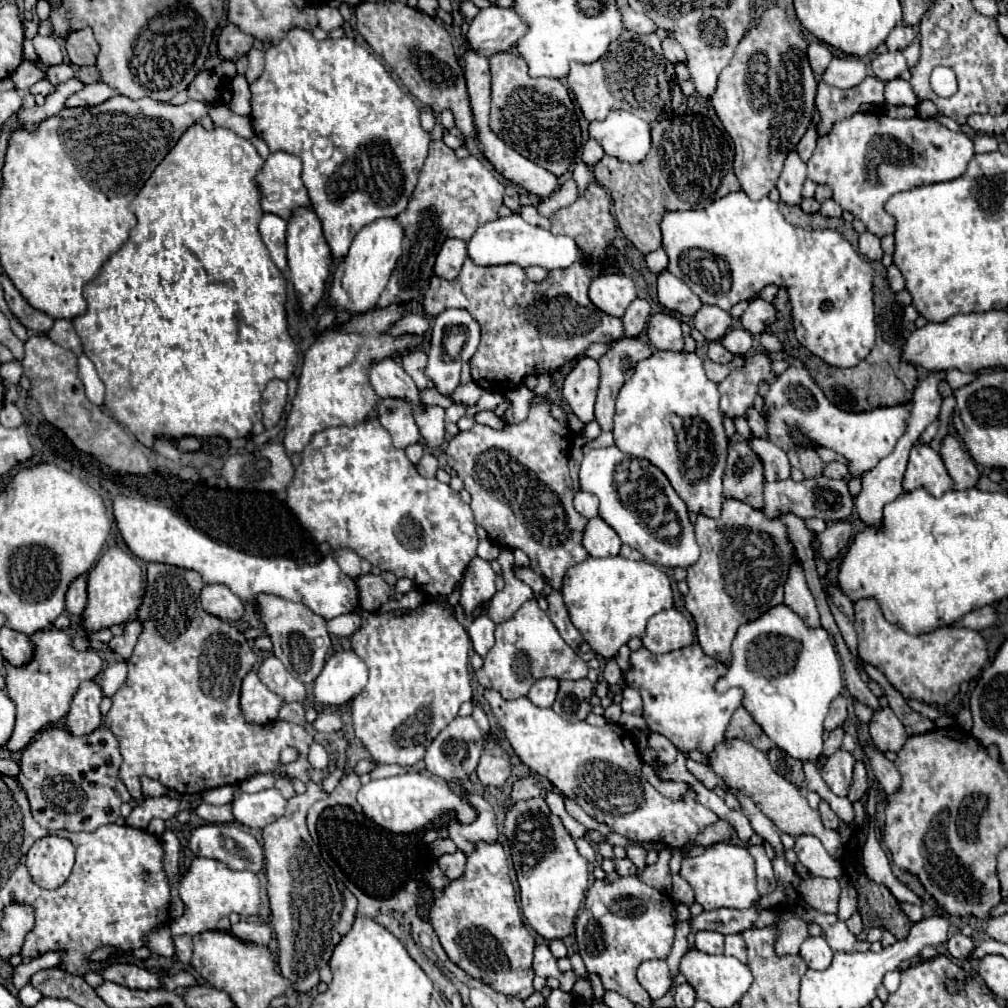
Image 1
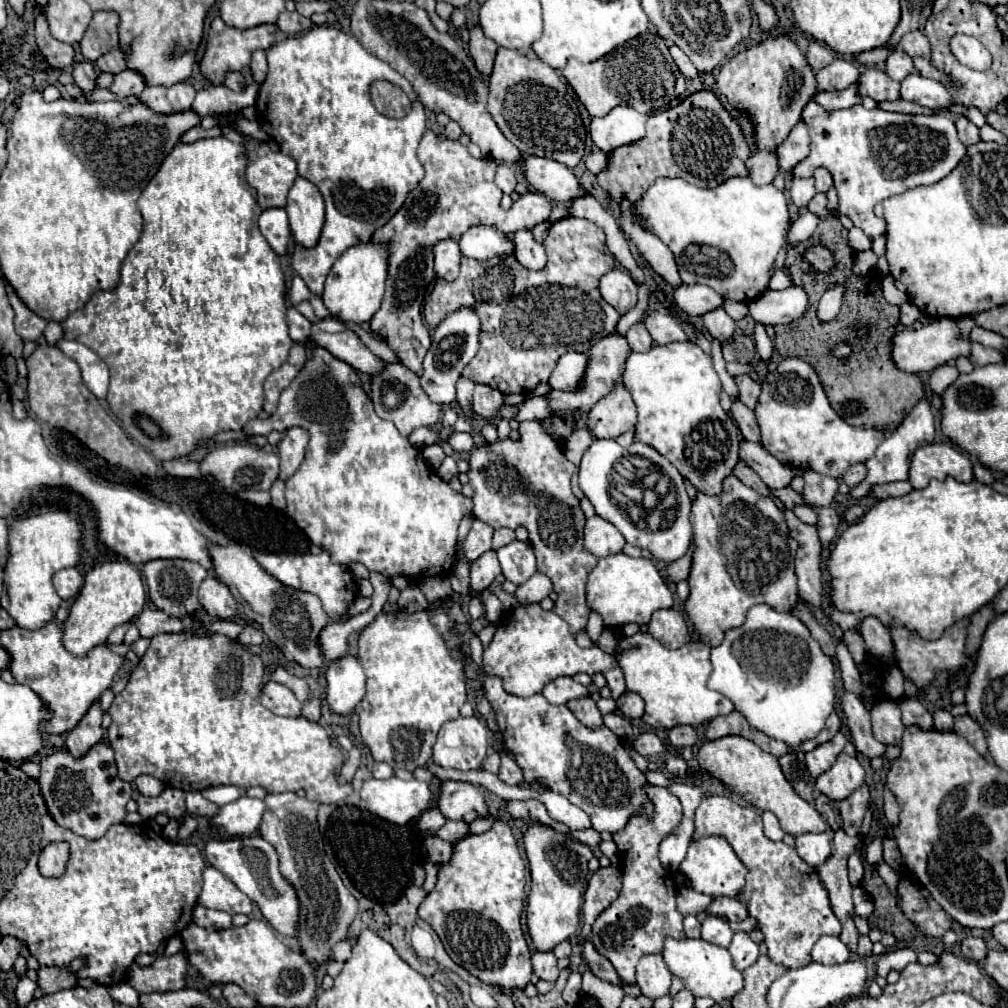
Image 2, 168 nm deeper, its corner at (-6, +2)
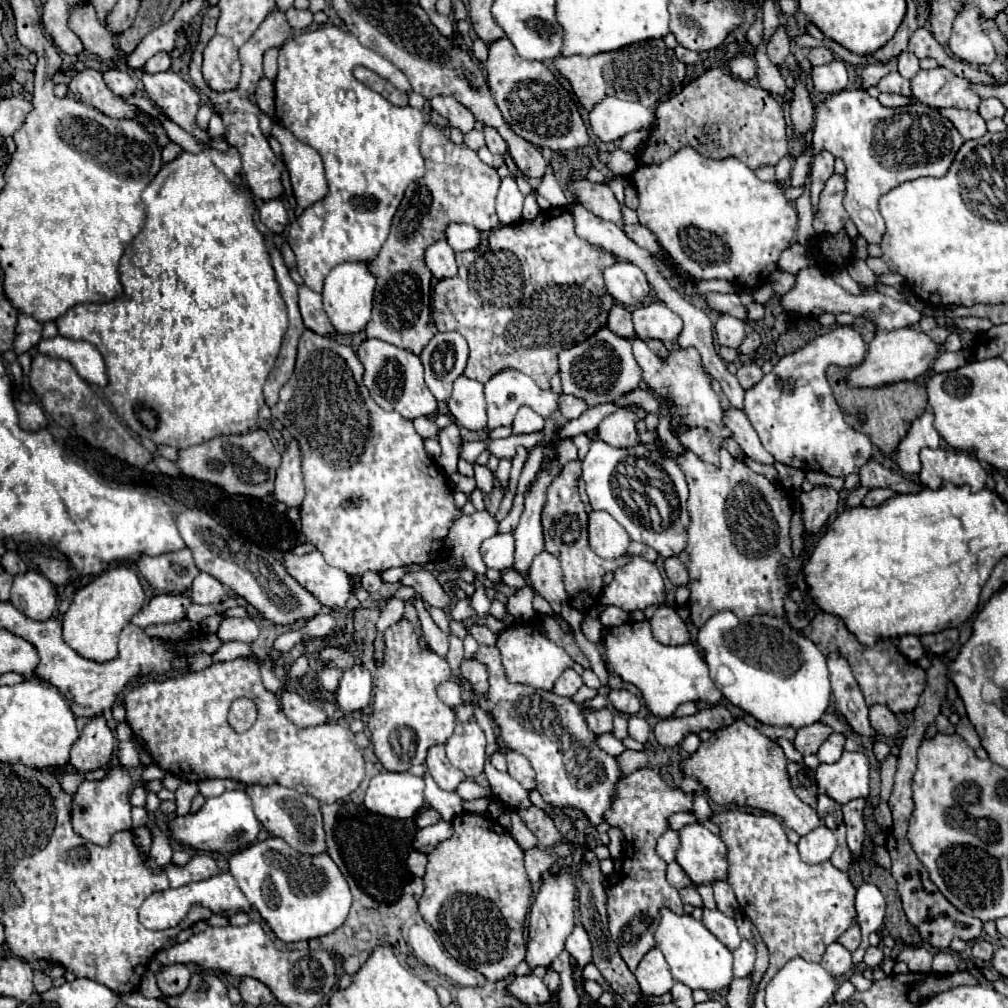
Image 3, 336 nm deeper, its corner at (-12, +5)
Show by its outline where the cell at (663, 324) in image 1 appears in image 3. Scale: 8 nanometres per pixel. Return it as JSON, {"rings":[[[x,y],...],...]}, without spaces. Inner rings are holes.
{"rings":[[[652,302],[632,310],[634,330],[640,340],[676,340],[682,332],[682,320],[664,302]]]}

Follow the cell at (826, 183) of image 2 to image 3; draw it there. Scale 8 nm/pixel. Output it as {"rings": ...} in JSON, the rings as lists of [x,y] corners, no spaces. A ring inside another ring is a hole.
{"rings":[[[820,152],[814,158],[814,168],[812,168],[812,208],[818,204],[818,194],[824,188],[824,182],[832,176],[834,172],[834,156],[830,152]]]}

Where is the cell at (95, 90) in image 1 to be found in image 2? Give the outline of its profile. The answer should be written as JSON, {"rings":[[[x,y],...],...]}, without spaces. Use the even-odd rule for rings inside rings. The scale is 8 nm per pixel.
{"rings":[[[126,69],[114,77],[114,81],[108,89],[118,97],[130,97],[130,95],[138,97],[144,91],[144,87],[146,87],[144,79],[140,79],[140,75],[136,75],[136,71]]]}

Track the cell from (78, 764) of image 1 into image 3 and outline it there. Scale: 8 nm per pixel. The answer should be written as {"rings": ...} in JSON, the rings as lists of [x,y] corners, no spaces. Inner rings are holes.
{"rings":[[[112,768],[110,774],[102,780],[96,782],[82,782],[78,792],[74,794],[74,808],[72,808],[72,824],[74,830],[84,836],[86,840],[108,846],[112,836],[122,830],[132,828],[132,818],[130,818],[130,802],[128,802],[128,792],[130,792],[132,780],[130,774],[122,768]]]}

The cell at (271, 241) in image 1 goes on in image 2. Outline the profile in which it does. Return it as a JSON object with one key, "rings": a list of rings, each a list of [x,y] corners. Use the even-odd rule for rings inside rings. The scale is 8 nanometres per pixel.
{"rings":[[[266,209],[258,219],[260,231],[278,255],[288,255],[290,227],[284,209]]]}

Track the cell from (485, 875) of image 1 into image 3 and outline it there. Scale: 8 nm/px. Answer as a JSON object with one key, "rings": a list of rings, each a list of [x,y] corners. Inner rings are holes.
{"rings":[[[462,812],[452,818],[452,838],[440,842],[430,854],[424,874],[424,894],[418,900],[422,918],[436,930],[444,948],[464,966],[470,966],[496,982],[514,972],[514,966],[524,960],[526,946],[522,938],[524,920],[530,908],[532,886],[524,870],[524,852],[498,820],[484,814]]]}

